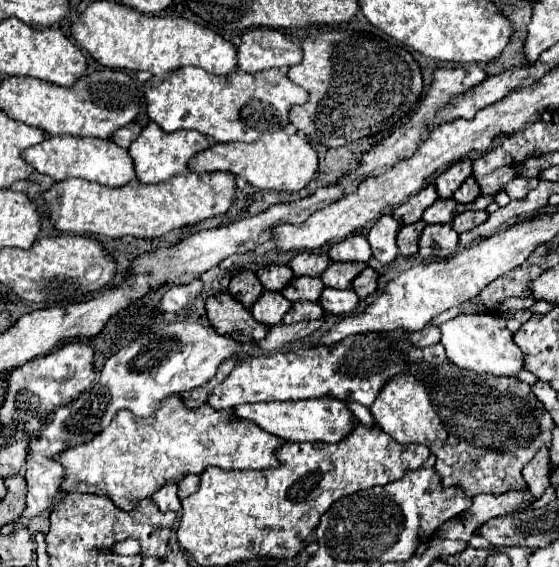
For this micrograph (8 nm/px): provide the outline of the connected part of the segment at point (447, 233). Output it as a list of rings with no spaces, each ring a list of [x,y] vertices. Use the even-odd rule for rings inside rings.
[[[427,225],[419,239],[421,259],[445,259],[457,249],[459,235],[449,225]]]

